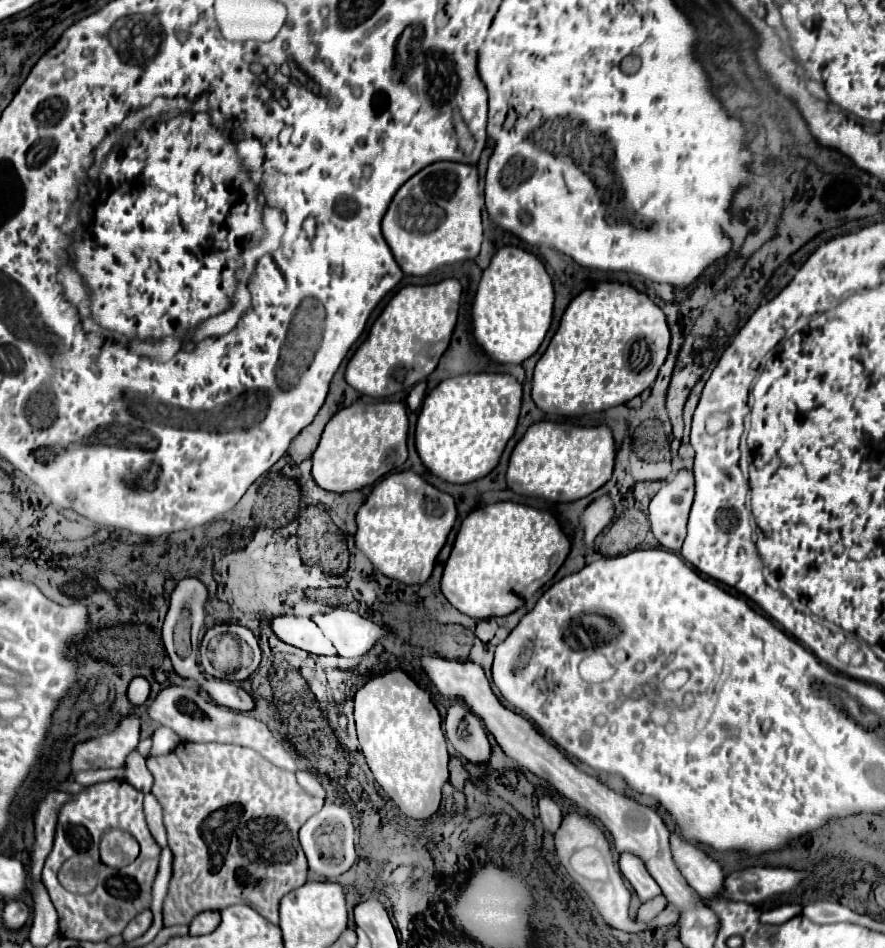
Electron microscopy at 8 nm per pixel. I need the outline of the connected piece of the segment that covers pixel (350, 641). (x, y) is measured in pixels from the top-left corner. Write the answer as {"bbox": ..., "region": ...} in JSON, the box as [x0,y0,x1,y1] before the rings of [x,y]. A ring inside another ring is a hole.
{"bbox":[311,607,385,657],"region":[[[333,607],[327,613],[315,613],[311,619],[335,645],[335,651],[341,657],[361,657],[385,635],[373,621],[341,607]]]}

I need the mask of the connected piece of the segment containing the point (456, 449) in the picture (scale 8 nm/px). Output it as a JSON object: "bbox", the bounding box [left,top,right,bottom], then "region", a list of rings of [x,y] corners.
{"bbox":[415,373,521,483],"region":[[[475,373],[475,375],[459,375],[441,381],[423,401],[417,431],[415,431],[415,447],[421,457],[421,463],[439,479],[449,483],[471,483],[475,479],[485,477],[495,469],[499,457],[513,437],[517,419],[521,409],[521,385],[513,375],[507,373]]]}

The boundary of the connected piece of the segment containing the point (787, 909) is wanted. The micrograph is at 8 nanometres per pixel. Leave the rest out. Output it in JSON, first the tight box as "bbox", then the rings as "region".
{"bbox":[761,903,803,925],"region":[[[787,903],[787,905],[781,905],[781,907],[777,907],[777,909],[765,911],[765,913],[761,915],[761,923],[765,923],[765,925],[783,925],[783,923],[787,923],[789,919],[801,915],[801,911],[803,911],[801,905],[797,905],[797,903]]]}

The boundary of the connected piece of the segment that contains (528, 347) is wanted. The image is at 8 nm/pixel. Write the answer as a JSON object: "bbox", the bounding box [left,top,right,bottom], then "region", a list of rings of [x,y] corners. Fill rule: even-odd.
{"bbox":[473,245,553,363],"region":[[[505,245],[501,247],[477,285],[473,301],[475,339],[487,355],[499,363],[523,363],[543,343],[553,317],[553,281],[543,263],[529,251]]]}

